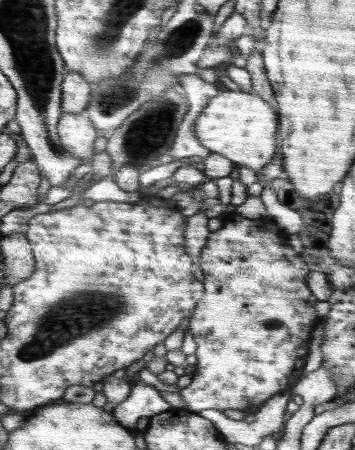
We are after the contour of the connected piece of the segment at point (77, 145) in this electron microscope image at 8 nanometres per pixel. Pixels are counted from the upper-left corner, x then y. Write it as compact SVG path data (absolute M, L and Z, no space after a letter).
M63 112L57 124L57 133L64 150L84 162L94 156L97 128L86 114Z

